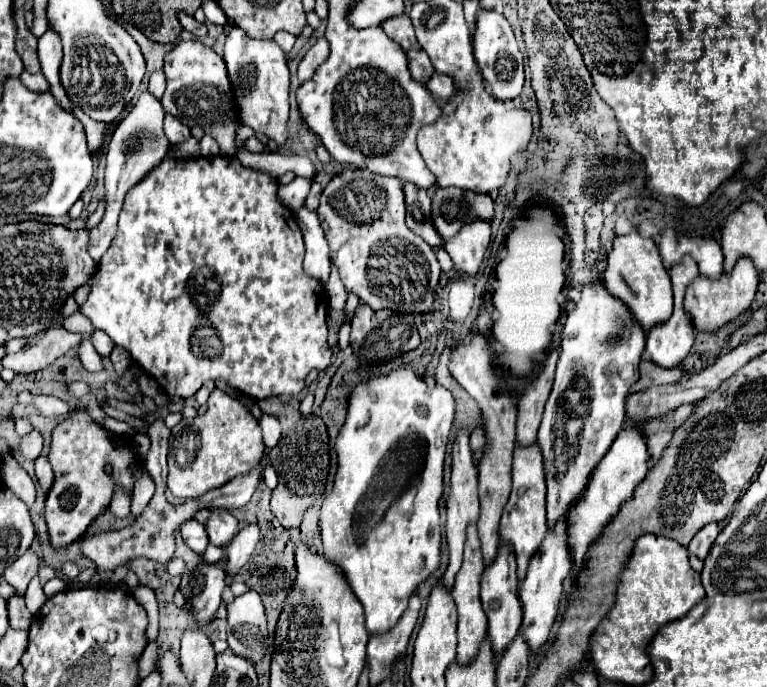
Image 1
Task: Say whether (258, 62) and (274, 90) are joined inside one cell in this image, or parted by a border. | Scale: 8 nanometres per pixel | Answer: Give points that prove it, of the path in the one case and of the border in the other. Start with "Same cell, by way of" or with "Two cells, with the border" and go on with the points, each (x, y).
Same cell, by way of (272, 77)

